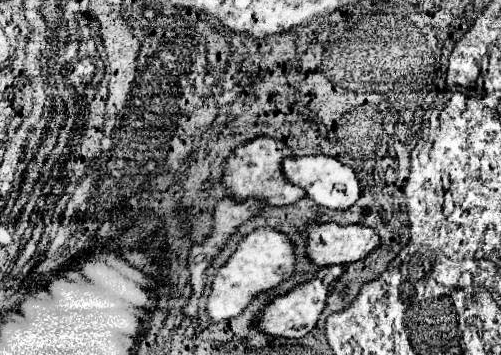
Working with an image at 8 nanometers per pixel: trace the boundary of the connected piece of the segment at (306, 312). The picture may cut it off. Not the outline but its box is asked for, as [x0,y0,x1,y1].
[259,265,345,339]

